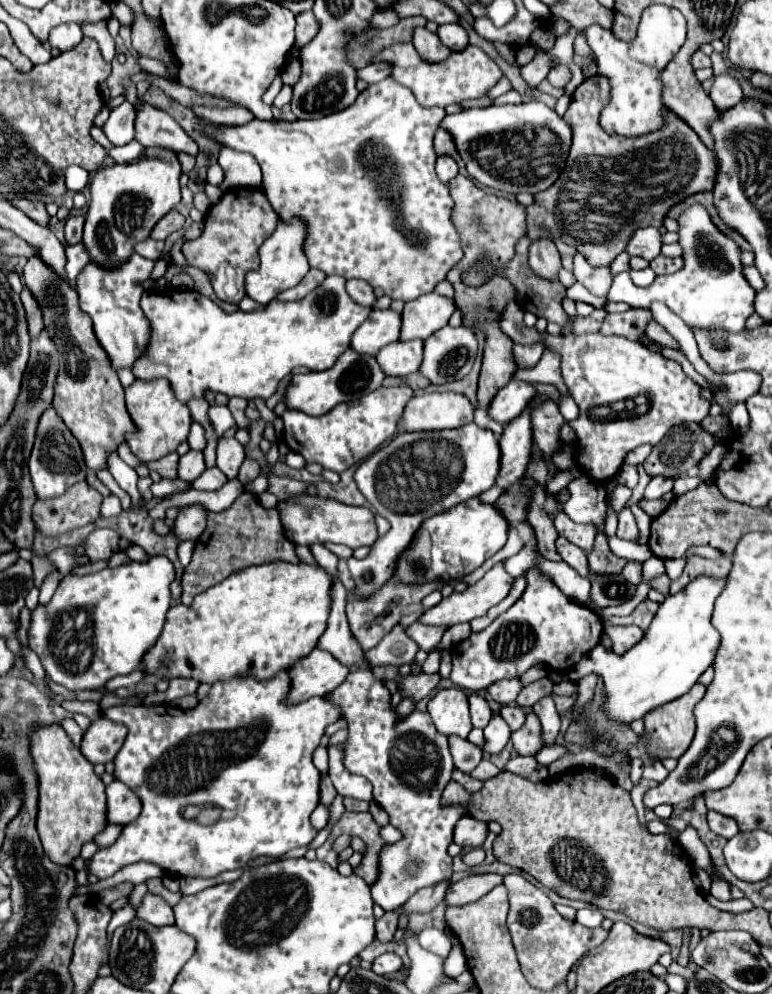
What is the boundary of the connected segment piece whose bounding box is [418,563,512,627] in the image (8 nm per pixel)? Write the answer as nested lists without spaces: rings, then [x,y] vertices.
[[[498,563],[498,565],[494,565],[478,583],[470,585],[470,587],[464,589],[462,593],[452,593],[452,595],[444,597],[436,607],[424,611],[418,621],[424,623],[424,625],[446,625],[446,627],[456,625],[456,623],[472,621],[472,619],[476,619],[476,617],[486,615],[486,611],[488,611],[490,607],[498,605],[498,603],[508,595],[510,585],[512,585],[512,577],[504,571],[502,563]]]

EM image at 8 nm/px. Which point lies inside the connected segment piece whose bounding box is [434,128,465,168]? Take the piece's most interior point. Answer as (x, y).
(443, 142)

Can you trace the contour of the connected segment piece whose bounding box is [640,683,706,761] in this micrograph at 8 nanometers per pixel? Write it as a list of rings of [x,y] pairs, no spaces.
[[[694,685],[686,695],[682,695],[682,699],[674,699],[674,703],[666,703],[666,707],[656,707],[654,711],[650,711],[650,715],[644,717],[644,735],[640,735],[644,739],[646,751],[652,759],[666,759],[666,757],[674,757],[678,759],[692,743],[694,739],[694,705],[704,697],[706,687],[704,685]]]

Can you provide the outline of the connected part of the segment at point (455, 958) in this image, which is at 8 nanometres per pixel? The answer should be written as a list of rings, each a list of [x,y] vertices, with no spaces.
[[[452,947],[448,959],[444,961],[444,973],[446,975],[460,975],[466,969],[468,969],[468,963],[466,963],[466,957],[464,957],[462,949],[460,947]]]

